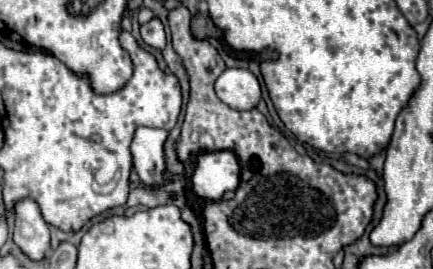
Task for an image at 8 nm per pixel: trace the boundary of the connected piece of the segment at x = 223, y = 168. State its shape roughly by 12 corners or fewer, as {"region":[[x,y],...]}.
{"region":[[232,151],[200,153],[192,191],[204,201],[240,183]]}

